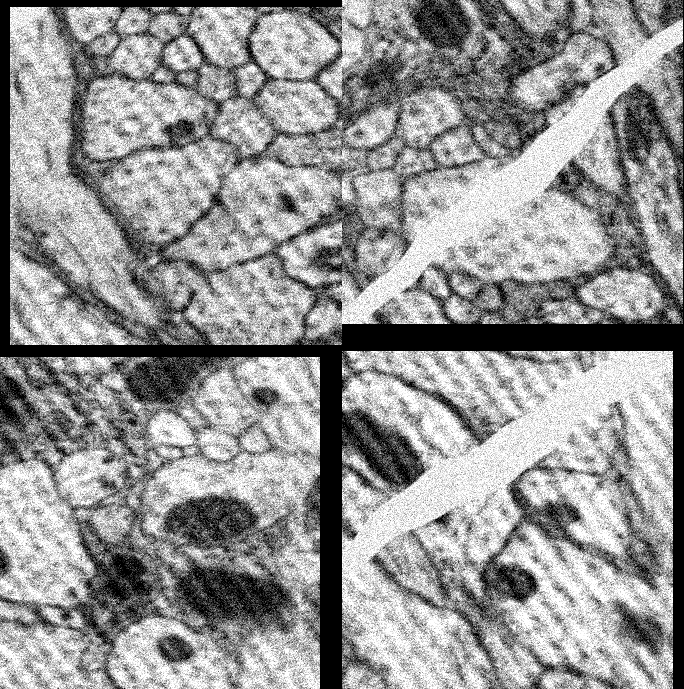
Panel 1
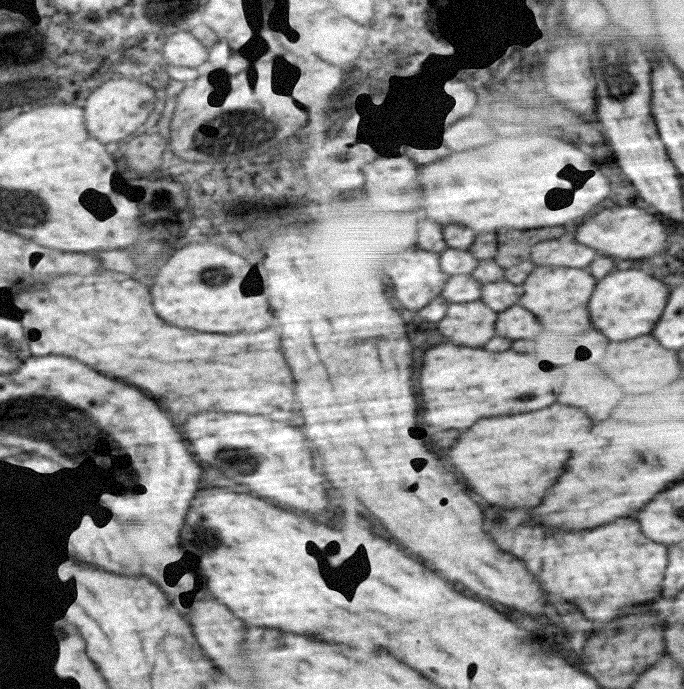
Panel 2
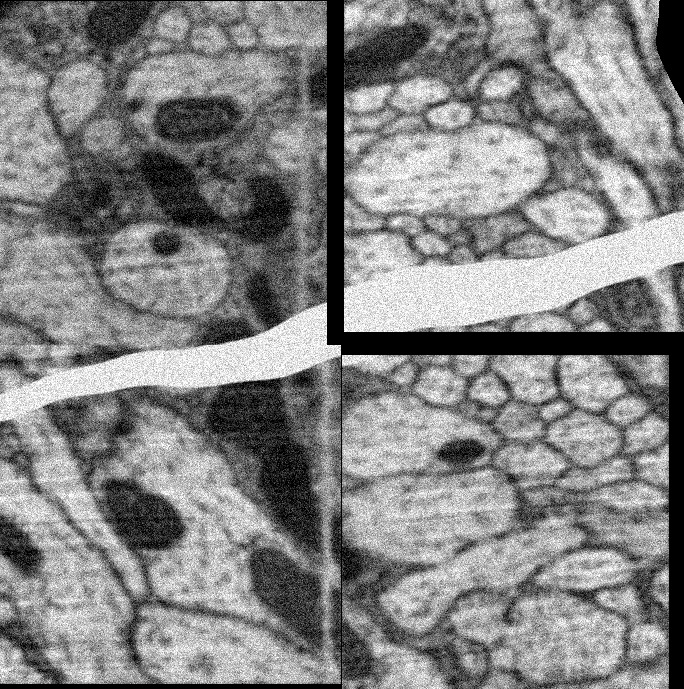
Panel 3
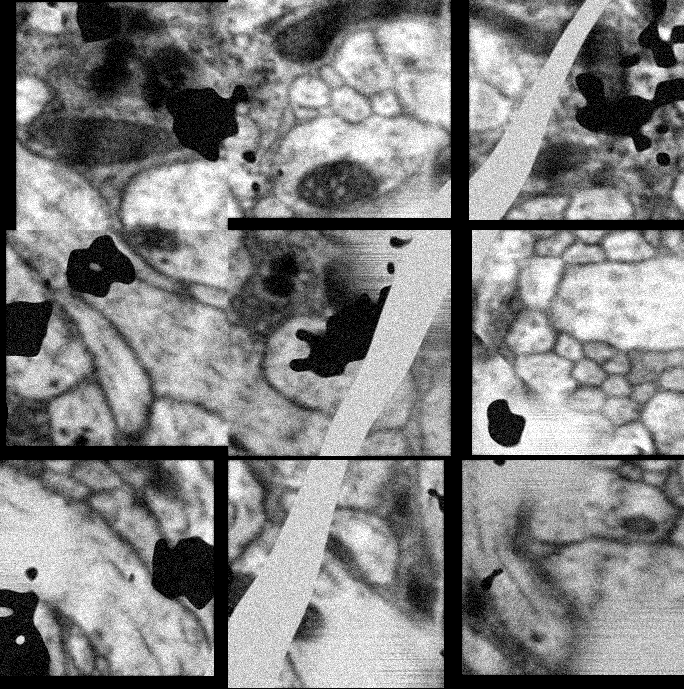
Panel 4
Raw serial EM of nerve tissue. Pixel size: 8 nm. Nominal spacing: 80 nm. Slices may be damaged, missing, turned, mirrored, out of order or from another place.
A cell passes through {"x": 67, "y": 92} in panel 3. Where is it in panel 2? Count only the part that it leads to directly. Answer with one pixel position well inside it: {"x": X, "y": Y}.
{"x": 116, "y": 109}

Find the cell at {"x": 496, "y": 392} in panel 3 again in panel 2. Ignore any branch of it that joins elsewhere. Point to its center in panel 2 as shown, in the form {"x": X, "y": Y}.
{"x": 519, "y": 322}

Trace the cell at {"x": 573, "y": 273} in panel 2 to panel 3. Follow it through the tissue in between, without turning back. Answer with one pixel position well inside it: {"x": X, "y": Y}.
{"x": 530, "y": 363}

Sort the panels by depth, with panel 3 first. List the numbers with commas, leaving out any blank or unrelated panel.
3, 4, 1, 2

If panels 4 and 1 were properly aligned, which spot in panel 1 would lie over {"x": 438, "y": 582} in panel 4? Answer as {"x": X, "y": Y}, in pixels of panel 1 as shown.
{"x": 662, "y": 536}

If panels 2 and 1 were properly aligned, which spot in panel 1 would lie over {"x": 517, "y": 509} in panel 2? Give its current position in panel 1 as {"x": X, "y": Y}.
{"x": 168, "y": 240}

